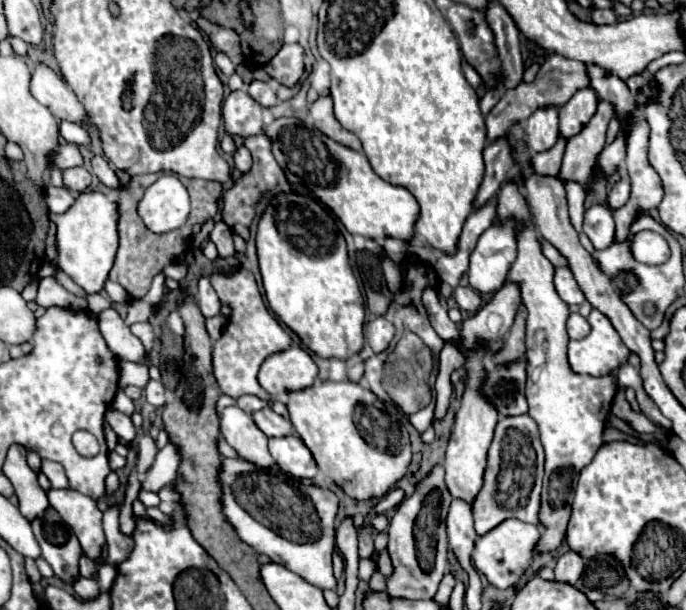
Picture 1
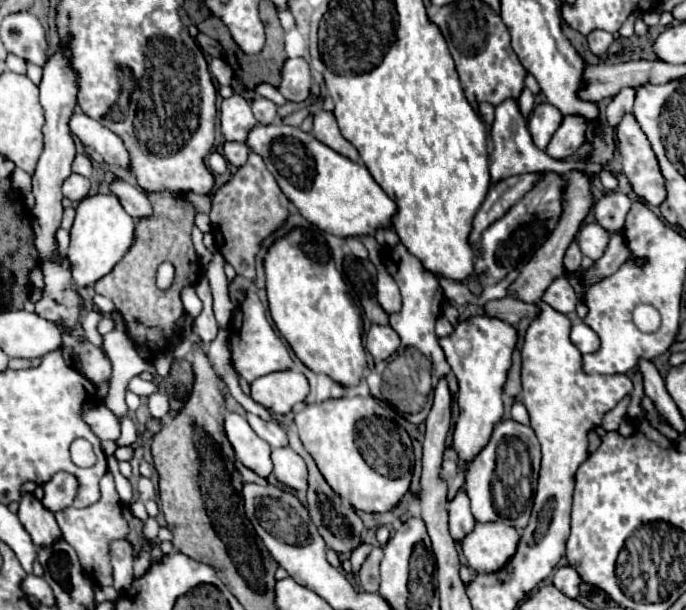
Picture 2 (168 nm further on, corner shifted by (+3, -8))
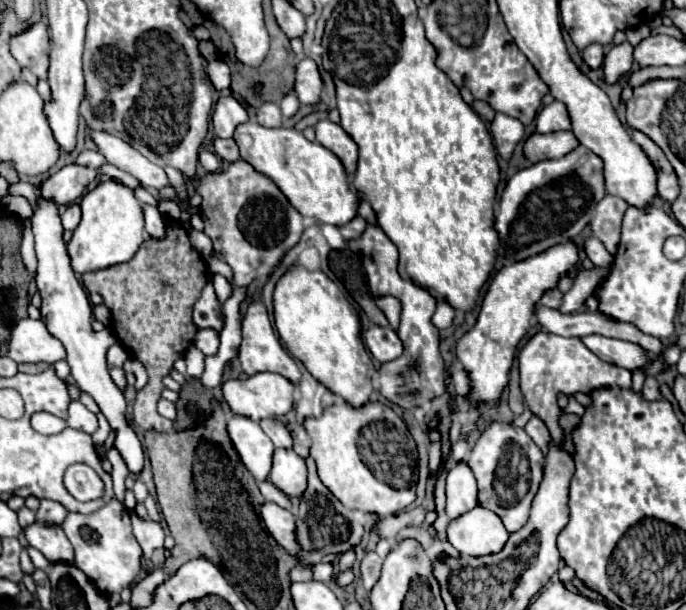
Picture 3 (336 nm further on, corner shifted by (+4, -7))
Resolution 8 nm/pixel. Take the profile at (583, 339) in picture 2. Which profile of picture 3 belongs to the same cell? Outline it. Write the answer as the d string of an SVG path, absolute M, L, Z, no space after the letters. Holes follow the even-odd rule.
M583 336L581 342L601 360L627 368L627 370L637 370L647 364L645 360L645 350L639 344L625 342L625 340L615 340L615 338L605 338L605 336Z

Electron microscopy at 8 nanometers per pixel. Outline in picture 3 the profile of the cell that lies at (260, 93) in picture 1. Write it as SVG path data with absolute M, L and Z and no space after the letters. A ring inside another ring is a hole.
M263 102L257 108L257 122L265 128L277 128L281 126L281 110L275 102Z

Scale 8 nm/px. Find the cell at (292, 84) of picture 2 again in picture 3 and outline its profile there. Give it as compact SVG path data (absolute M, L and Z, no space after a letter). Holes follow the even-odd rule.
M303 58L295 68L295 94L301 104L317 104L323 82L317 64L311 58Z

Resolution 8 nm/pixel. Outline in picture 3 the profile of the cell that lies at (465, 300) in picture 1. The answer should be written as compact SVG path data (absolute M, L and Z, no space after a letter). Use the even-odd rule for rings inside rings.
M535 304L535 316L537 316L539 324L541 324L541 330L551 332L551 334L579 336L579 338L587 336L587 334L601 334L601 336L609 336L609 338L635 342L635 344L643 346L645 350L649 350L653 354L661 354L663 352L661 340L657 340L653 336L645 336L633 324L611 320L611 318L603 316L601 312L593 312L593 314L589 314L589 312L563 314L559 310L545 308L543 304Z

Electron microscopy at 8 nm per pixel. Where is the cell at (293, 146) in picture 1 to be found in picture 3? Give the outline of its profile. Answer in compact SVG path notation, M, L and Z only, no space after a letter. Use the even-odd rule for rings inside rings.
M255 122L241 124L233 138L241 158L261 174L269 176L301 216L311 216L321 224L333 226L343 226L357 216L361 194L351 188L345 166L325 146L309 142L295 128L265 128Z

